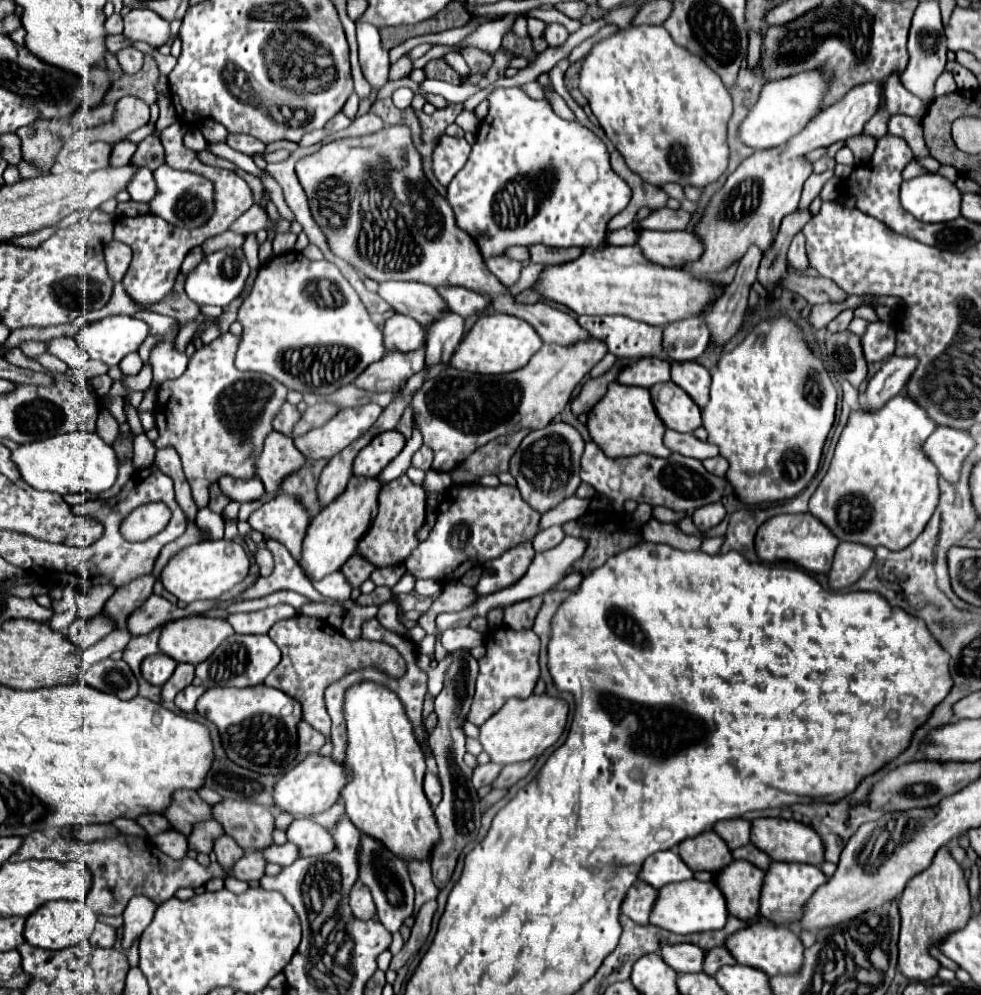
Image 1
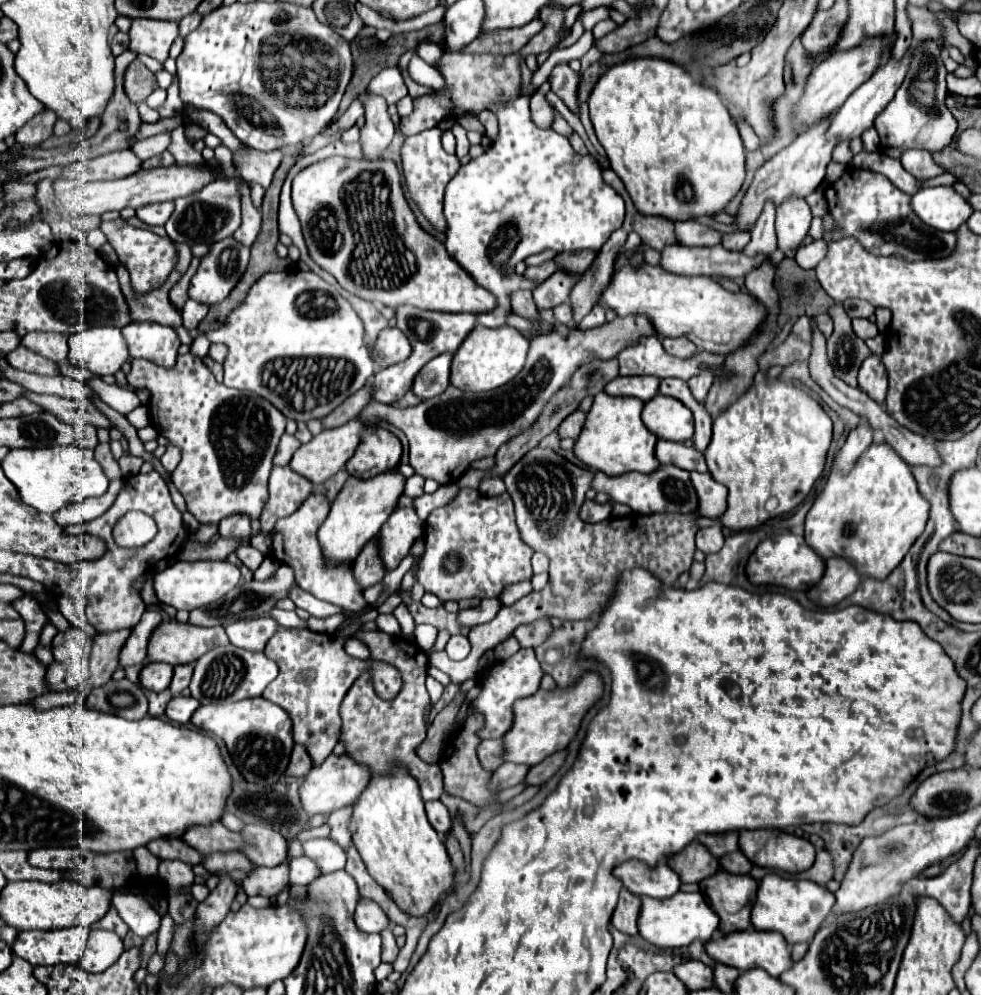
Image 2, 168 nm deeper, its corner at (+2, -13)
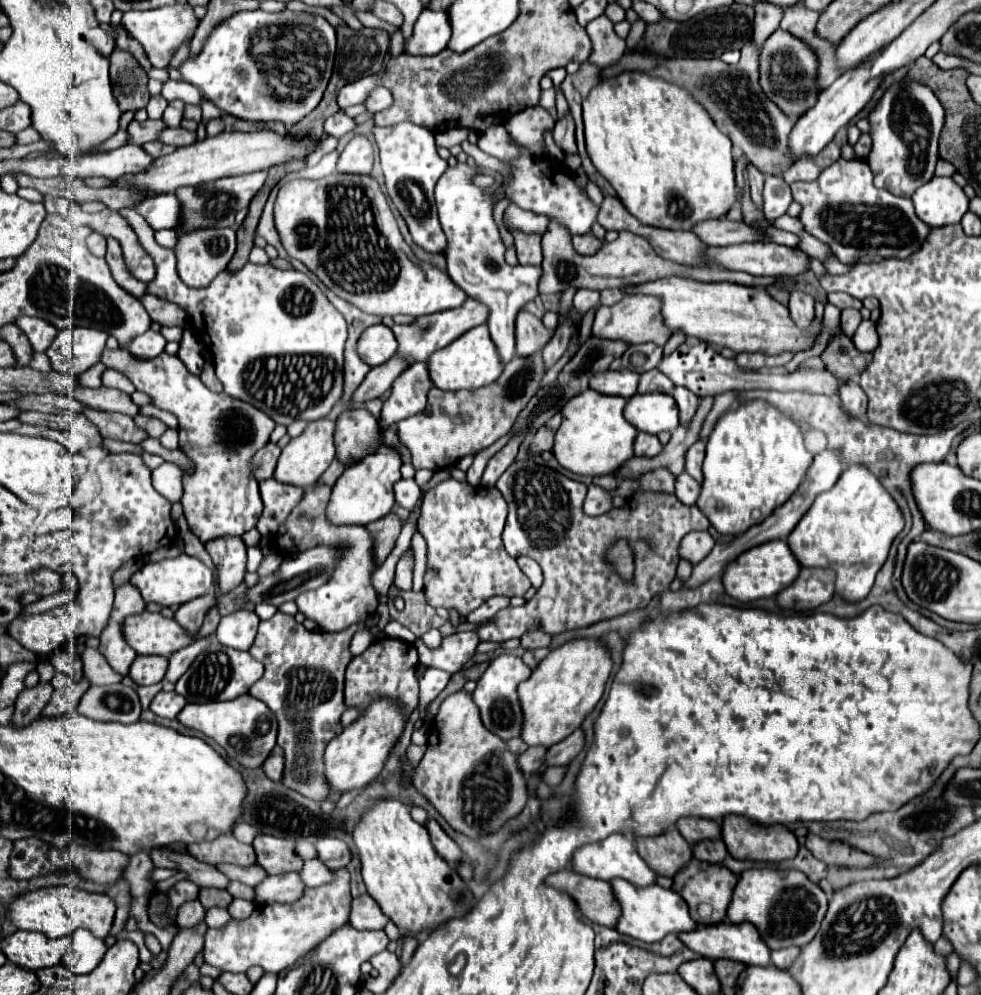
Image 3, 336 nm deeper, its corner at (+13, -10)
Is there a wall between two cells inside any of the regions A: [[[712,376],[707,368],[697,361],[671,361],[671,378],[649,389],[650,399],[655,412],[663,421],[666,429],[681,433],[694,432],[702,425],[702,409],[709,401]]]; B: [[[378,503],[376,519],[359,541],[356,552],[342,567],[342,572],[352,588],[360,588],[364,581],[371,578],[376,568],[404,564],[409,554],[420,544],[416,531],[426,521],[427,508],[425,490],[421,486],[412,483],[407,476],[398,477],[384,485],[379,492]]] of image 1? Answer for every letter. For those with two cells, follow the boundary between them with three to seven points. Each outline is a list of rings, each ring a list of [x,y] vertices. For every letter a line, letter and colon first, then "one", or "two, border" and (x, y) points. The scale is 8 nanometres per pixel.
A: two, border (669, 380), (672, 380), (682, 388), (701, 409)
B: two, border (356, 552), (366, 559), (376, 567)

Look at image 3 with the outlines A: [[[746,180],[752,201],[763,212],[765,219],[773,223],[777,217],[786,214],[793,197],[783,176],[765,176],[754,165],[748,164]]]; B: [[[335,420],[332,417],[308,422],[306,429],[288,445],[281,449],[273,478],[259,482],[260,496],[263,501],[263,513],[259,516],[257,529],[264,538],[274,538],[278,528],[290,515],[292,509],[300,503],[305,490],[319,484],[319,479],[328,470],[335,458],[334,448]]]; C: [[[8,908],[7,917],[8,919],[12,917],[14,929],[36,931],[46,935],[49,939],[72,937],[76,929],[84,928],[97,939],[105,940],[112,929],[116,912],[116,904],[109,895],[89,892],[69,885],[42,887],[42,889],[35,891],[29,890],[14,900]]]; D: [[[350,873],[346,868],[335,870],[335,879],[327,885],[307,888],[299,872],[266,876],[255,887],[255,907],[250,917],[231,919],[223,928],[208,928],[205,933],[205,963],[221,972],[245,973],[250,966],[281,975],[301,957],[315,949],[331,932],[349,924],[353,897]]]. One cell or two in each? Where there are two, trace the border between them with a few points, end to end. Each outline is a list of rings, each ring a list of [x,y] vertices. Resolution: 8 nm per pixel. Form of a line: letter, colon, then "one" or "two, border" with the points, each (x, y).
A: two, border (765, 176), (761, 190), (761, 210)
B: two, border (272, 478), (285, 484), (300, 486), (304, 490)
C: one
D: two, border (307, 888), (301, 897), (294, 902), (257, 904)

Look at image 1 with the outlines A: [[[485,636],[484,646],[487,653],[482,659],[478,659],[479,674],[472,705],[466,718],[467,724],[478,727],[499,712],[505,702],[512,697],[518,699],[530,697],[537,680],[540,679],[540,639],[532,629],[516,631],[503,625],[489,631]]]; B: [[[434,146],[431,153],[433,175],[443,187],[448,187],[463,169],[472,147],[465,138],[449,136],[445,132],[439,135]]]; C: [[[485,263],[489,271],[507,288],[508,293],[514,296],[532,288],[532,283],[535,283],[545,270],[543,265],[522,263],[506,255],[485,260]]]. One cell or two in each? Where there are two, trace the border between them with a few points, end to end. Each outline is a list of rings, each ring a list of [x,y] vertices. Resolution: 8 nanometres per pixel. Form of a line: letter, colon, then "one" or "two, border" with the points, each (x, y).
A: one
B: one
C: two, border (523, 263), (515, 284), (506, 287)

